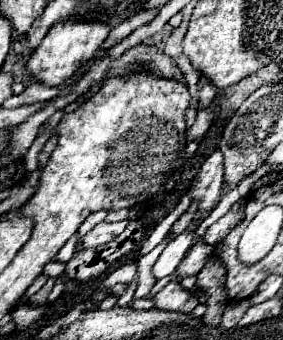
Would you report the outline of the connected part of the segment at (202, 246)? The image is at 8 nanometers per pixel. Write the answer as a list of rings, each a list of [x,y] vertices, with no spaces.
[[[200,239],[200,241],[188,251],[188,255],[182,259],[182,263],[178,265],[178,269],[176,269],[170,277],[164,277],[164,279],[160,279],[160,281],[156,283],[154,291],[160,291],[174,275],[178,275],[178,277],[184,277],[184,275],[198,275],[200,269],[204,267],[204,263],[212,257],[212,253],[214,253],[214,247],[206,245],[204,239]]]

